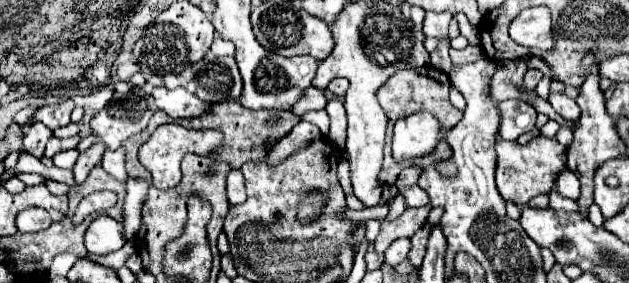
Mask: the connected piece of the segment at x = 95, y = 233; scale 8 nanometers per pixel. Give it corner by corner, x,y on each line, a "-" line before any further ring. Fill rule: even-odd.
112,217
94,219
84,237
86,251
94,255
108,255
112,251
118,251
124,243
126,243
124,227

